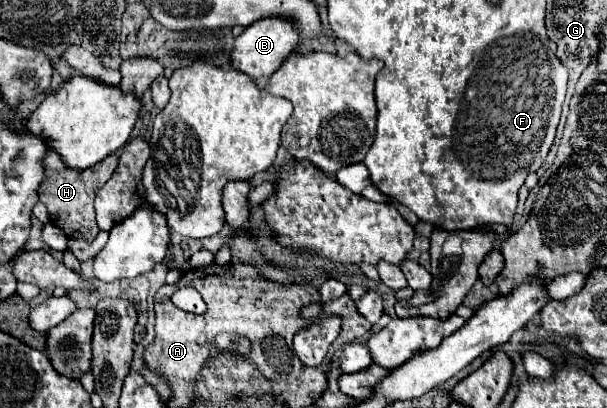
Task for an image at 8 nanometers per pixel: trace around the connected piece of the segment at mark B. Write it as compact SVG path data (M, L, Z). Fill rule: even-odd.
M265 17L259 19L255 25L249 25L233 43L231 59L233 67L247 73L251 79L257 77L269 77L283 65L283 61L297 49L299 45L299 27L293 25L287 17Z

